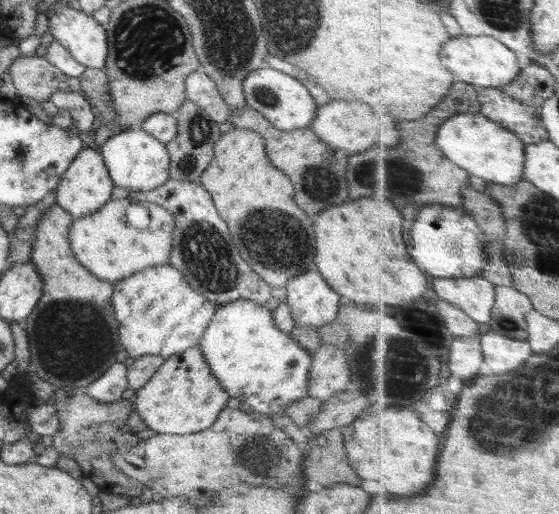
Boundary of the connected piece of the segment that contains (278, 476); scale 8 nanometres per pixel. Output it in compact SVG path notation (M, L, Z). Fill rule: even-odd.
M226 406L220 411L216 421L204 431L184 435L160 433L139 442L128 450L144 460L144 468L137 468L125 461L126 449L121 447L113 453L112 463L116 464L126 475L141 481L143 485L158 493L160 497L198 497L200 493L218 493L222 489L238 487L239 483L246 483L246 491L250 485L282 486L285 490L290 487L296 489L304 482L302 470L298 474L298 465L302 463L304 452L298 444L282 429L274 426L269 415L252 410L244 413L239 409Z

